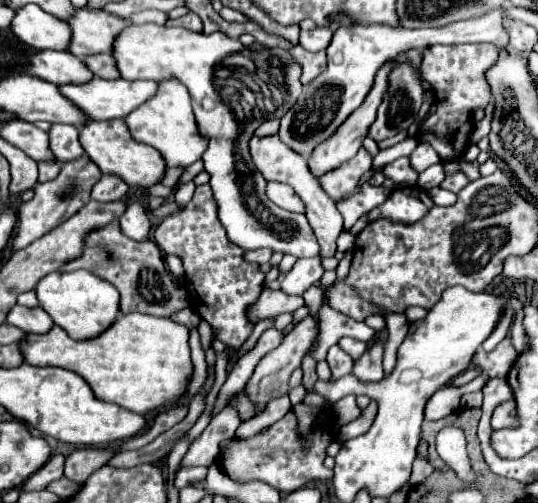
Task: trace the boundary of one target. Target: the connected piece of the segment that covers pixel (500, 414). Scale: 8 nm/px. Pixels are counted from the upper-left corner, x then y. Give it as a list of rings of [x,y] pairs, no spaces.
[[[513,400],[501,402],[501,404],[495,408],[493,416],[491,416],[491,426],[493,426],[495,430],[499,430],[499,428],[509,428],[509,426],[517,424],[517,418],[511,416],[511,410],[515,410],[515,402],[513,402]]]

